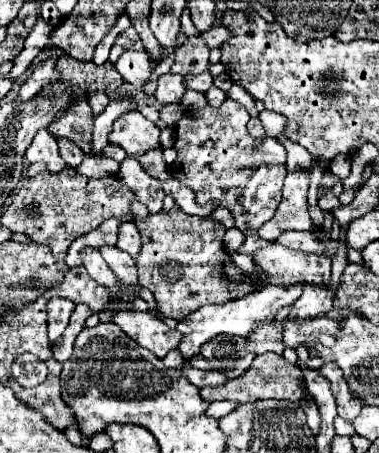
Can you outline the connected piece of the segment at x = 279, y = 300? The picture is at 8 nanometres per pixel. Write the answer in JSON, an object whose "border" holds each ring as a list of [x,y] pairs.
{"border":[[[299,283],[299,285],[289,285],[287,289],[279,289],[279,285],[263,285],[261,289],[257,289],[255,293],[249,293],[241,299],[235,299],[235,301],[229,301],[229,303],[223,303],[222,305],[205,305],[197,311],[191,311],[185,319],[179,321],[177,329],[183,333],[183,339],[179,343],[179,351],[183,353],[185,361],[193,355],[199,353],[201,345],[205,341],[209,341],[211,337],[219,335],[219,333],[227,333],[227,335],[239,335],[239,337],[247,337],[247,333],[253,329],[253,325],[257,321],[271,321],[277,311],[285,305],[293,305],[301,291],[303,291],[305,283]]]}

